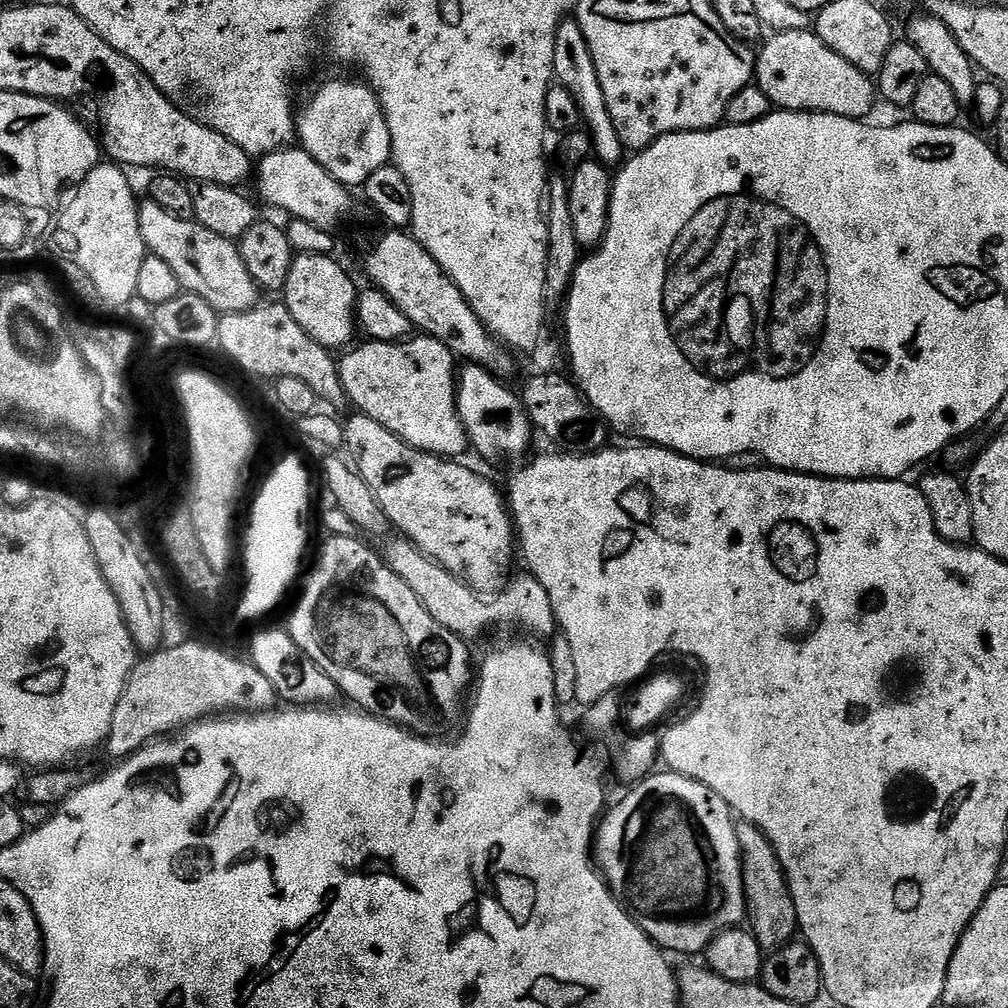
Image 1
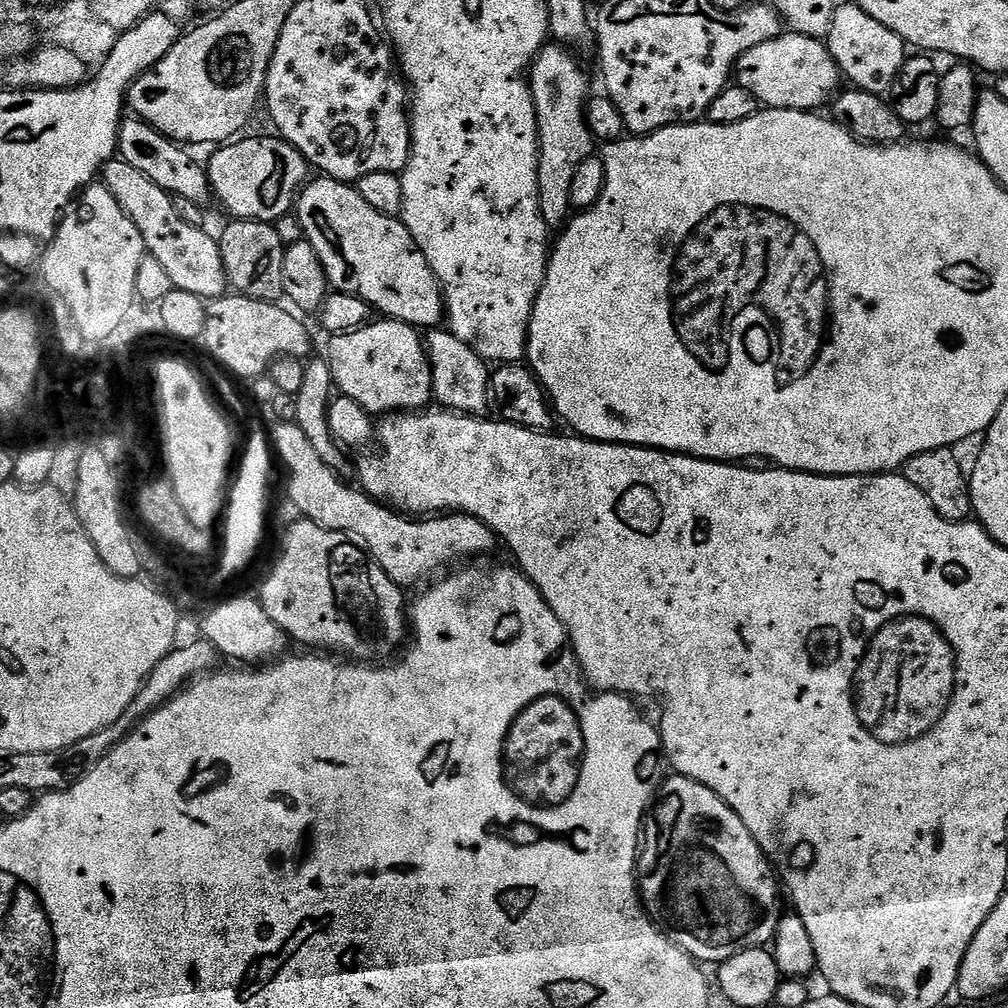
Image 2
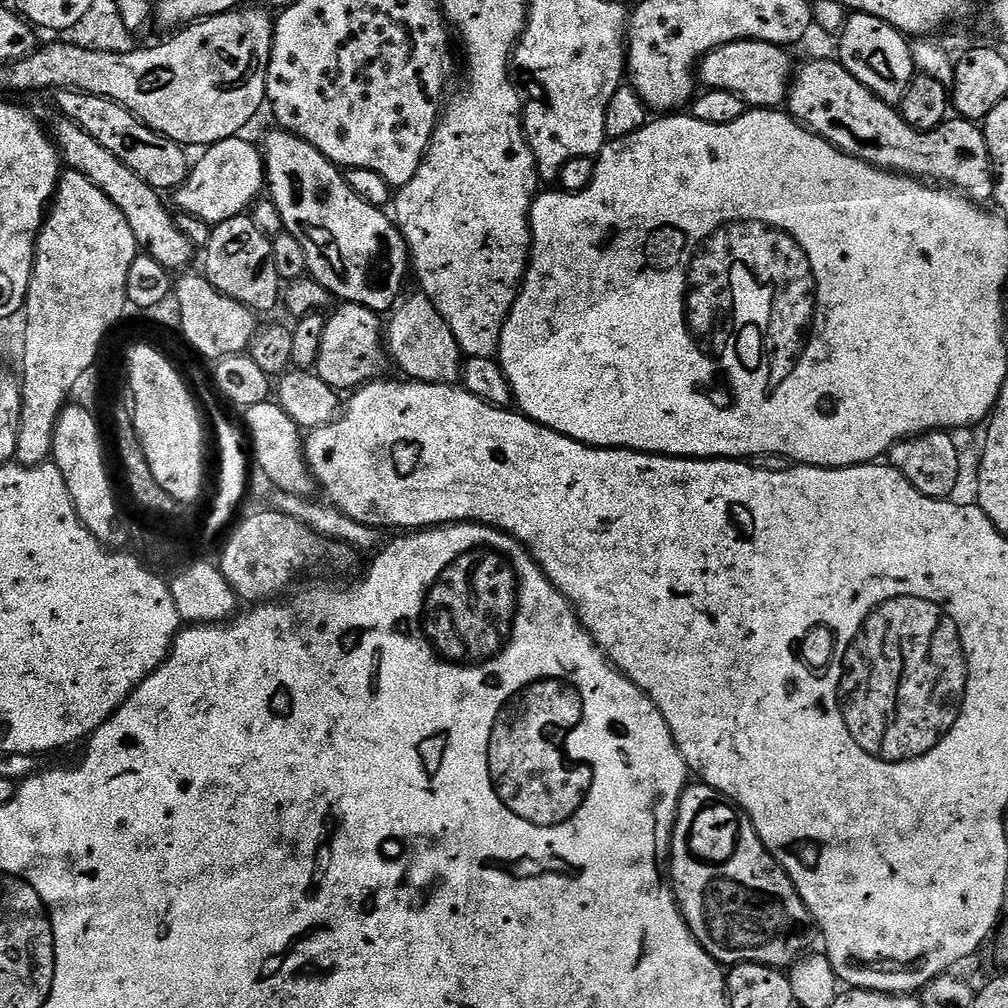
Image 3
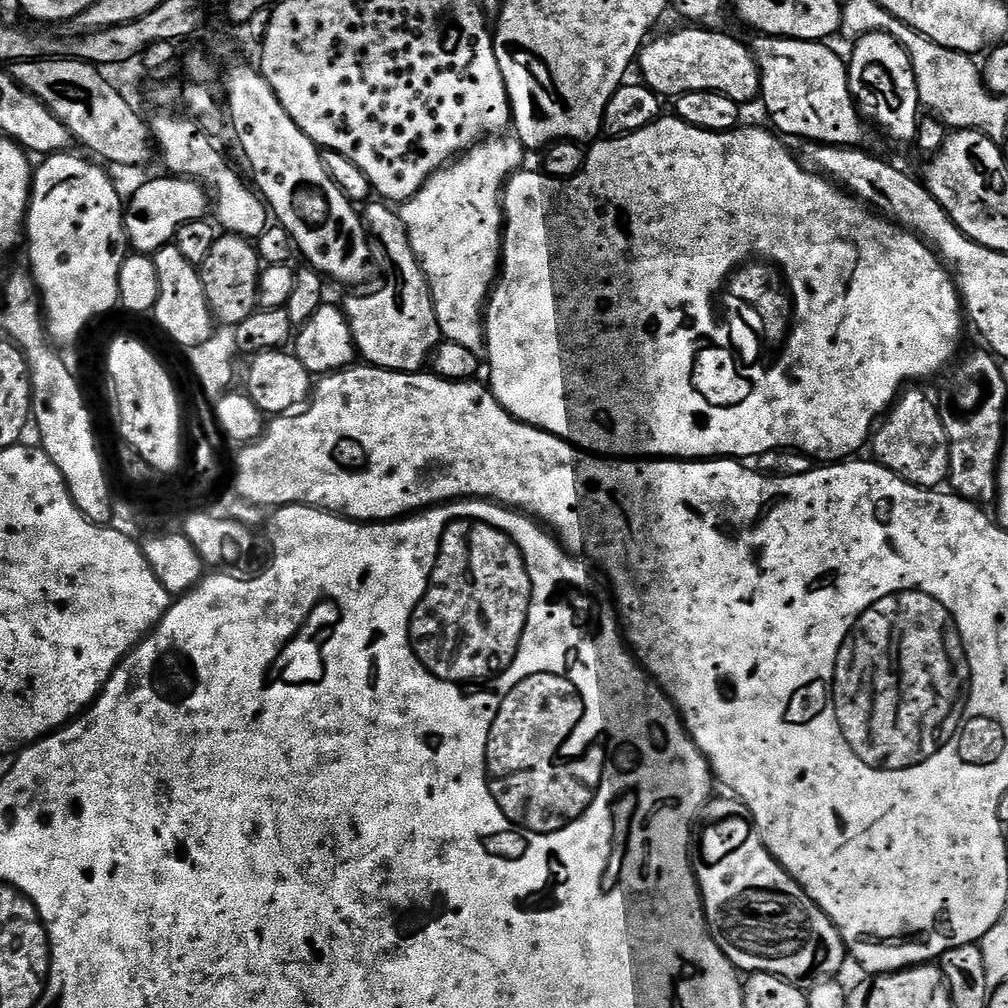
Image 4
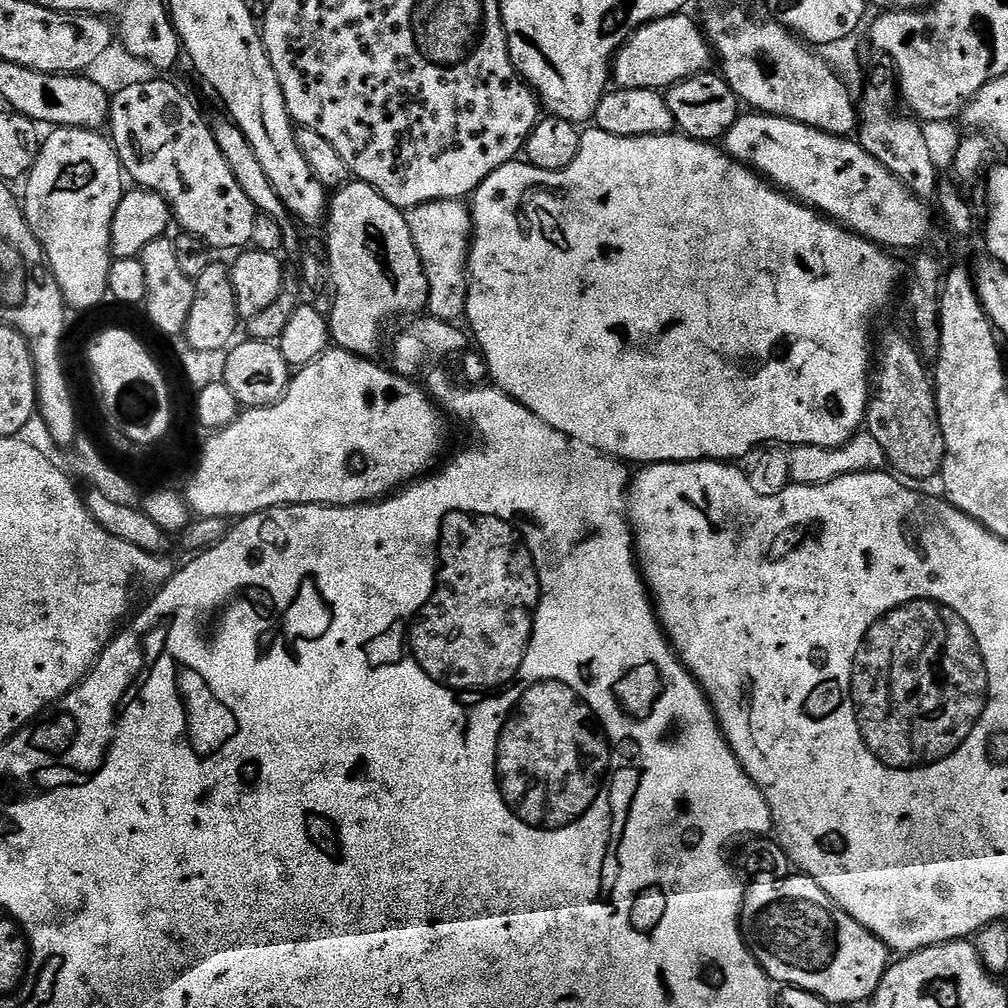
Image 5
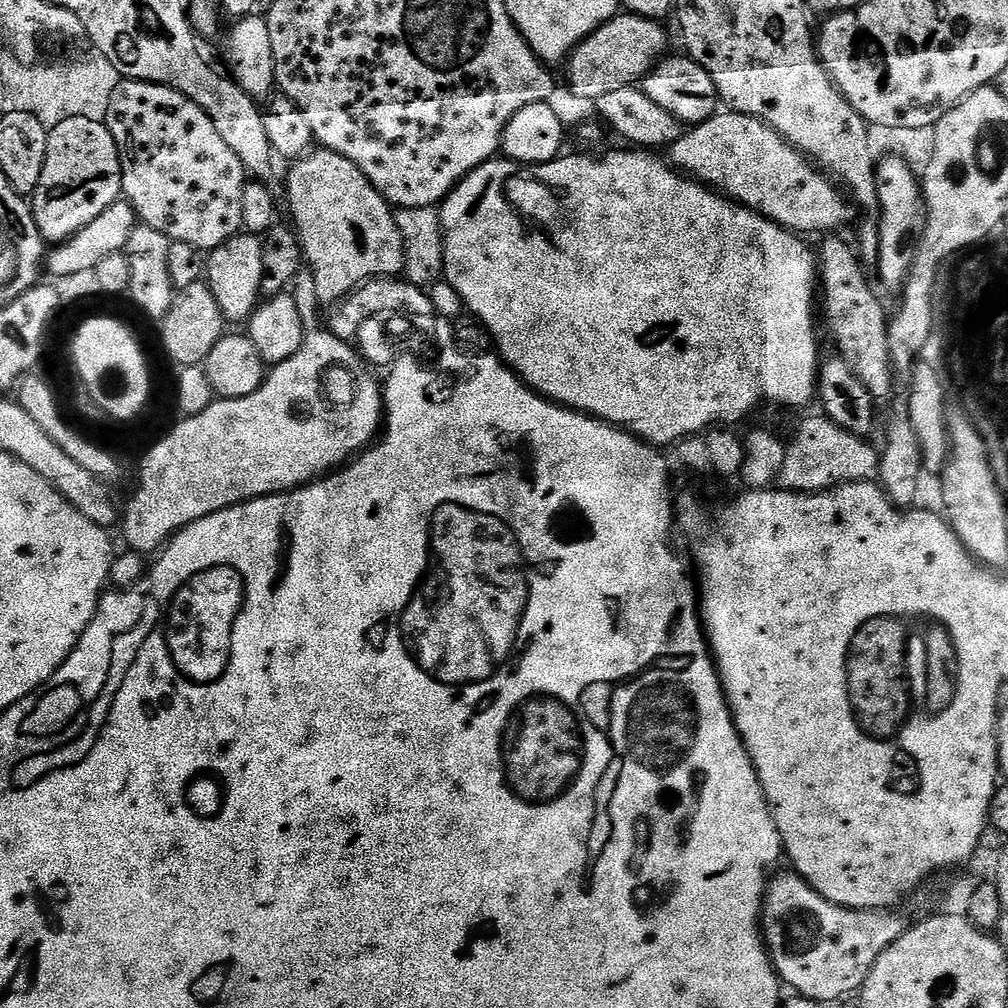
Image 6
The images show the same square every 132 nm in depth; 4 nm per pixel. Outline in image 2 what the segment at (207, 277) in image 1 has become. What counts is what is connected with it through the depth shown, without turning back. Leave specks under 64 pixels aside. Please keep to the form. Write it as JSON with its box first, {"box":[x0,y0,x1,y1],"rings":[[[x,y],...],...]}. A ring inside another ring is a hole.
{"box":[102,158,229,302],"rings":[[[113,158],[105,162],[102,169],[102,183],[110,194],[114,194],[114,202],[122,206],[122,210],[138,226],[138,234],[142,234],[147,255],[158,258],[162,262],[166,274],[170,274],[173,289],[180,289],[199,296],[205,302],[217,300],[225,295],[229,287],[228,279],[222,266],[222,254],[215,235],[211,236],[204,228],[190,226],[174,210],[173,197],[168,195],[162,186],[154,186],[146,174],[134,170],[130,162]]]}

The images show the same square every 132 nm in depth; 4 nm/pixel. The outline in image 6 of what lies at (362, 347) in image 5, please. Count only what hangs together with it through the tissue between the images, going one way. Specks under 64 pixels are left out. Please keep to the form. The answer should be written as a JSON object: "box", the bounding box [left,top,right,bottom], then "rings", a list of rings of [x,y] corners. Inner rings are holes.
{"box":[286,150,404,306],"rings":[[[313,150],[301,160],[295,161],[288,174],[286,172],[286,205],[292,210],[291,223],[299,237],[300,247],[304,250],[304,260],[314,276],[321,305],[335,306],[349,292],[368,283],[370,280],[396,278],[404,270],[404,243],[396,225],[393,205],[379,192],[342,154],[327,150]]]}

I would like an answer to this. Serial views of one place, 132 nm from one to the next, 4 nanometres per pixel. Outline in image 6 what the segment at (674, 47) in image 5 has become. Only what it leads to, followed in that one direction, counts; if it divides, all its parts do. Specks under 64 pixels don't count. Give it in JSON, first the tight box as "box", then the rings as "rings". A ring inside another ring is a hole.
{"box":[566,14,669,102],"rings":[[[617,14],[605,22],[594,34],[590,34],[572,51],[566,61],[568,68],[568,88],[580,100],[594,102],[602,98],[602,94],[610,94],[614,90],[631,88],[639,85],[644,76],[655,68],[658,61],[669,51],[668,36],[664,33],[665,25],[658,20],[647,20],[631,14]]]}

